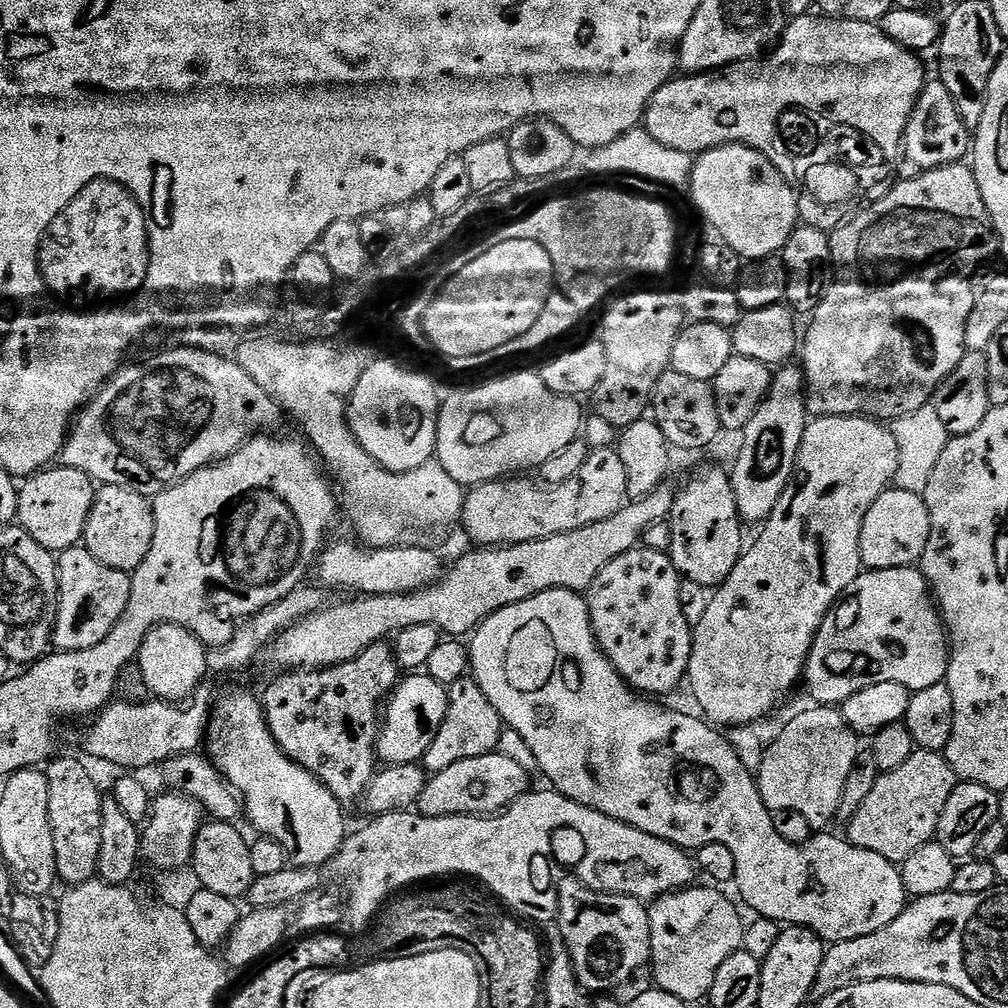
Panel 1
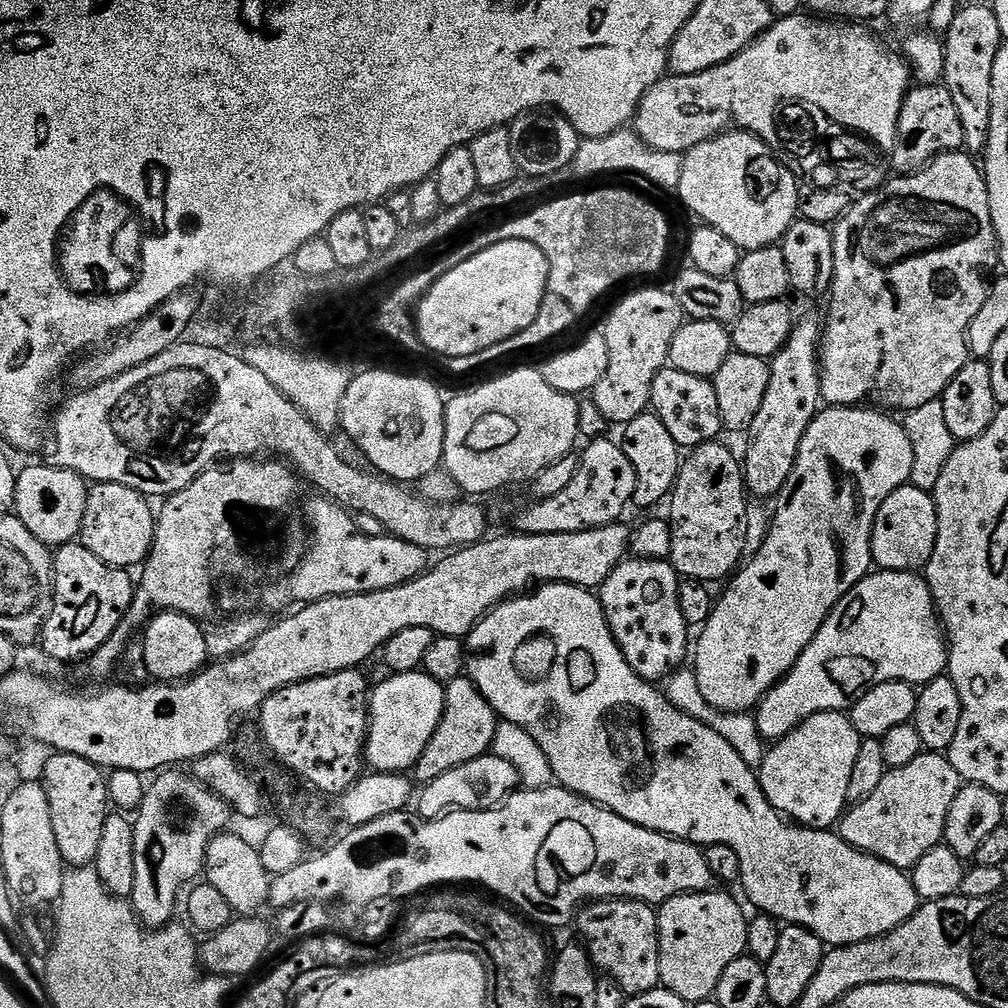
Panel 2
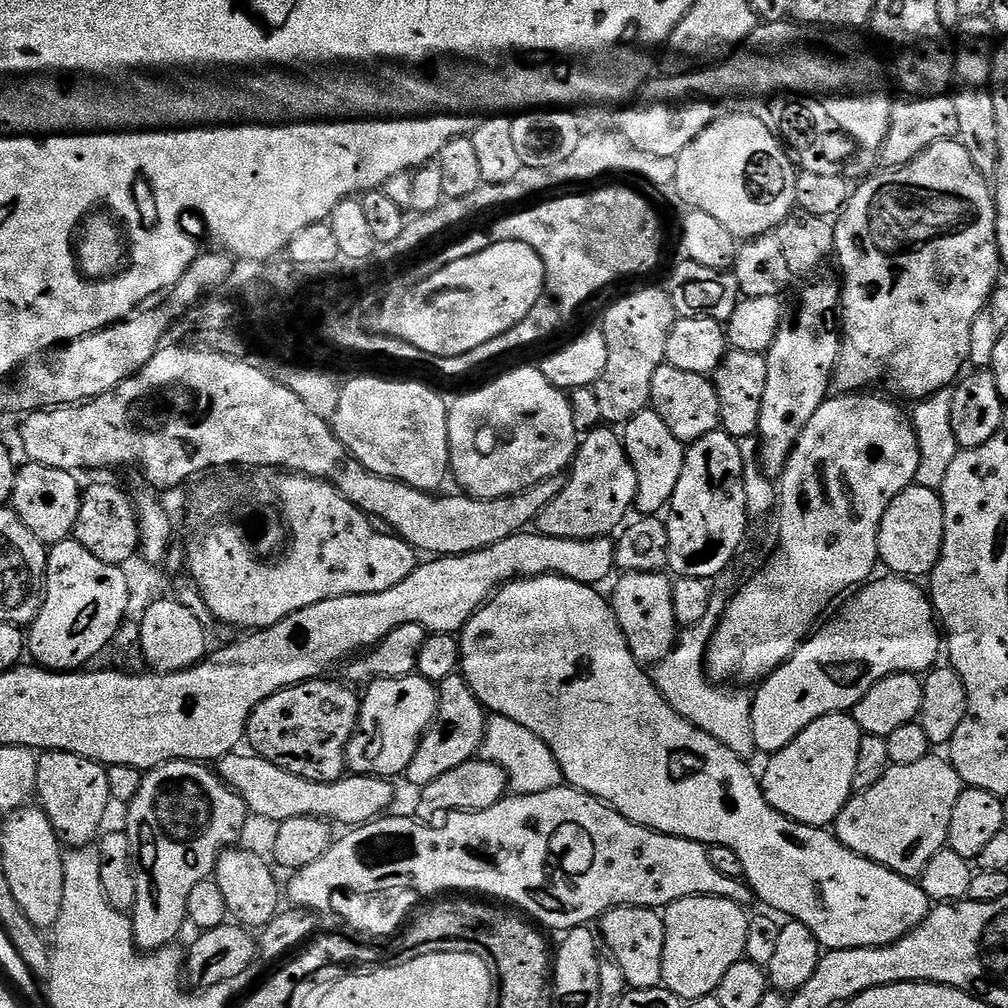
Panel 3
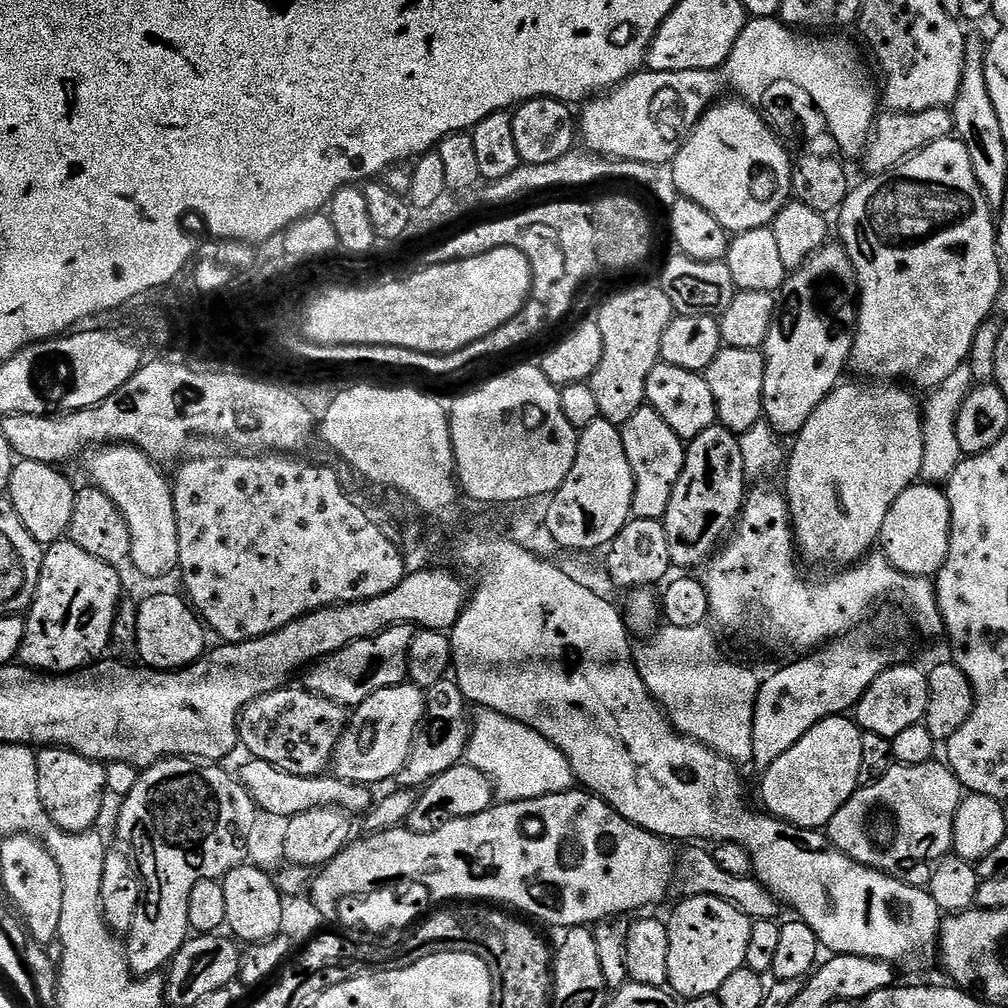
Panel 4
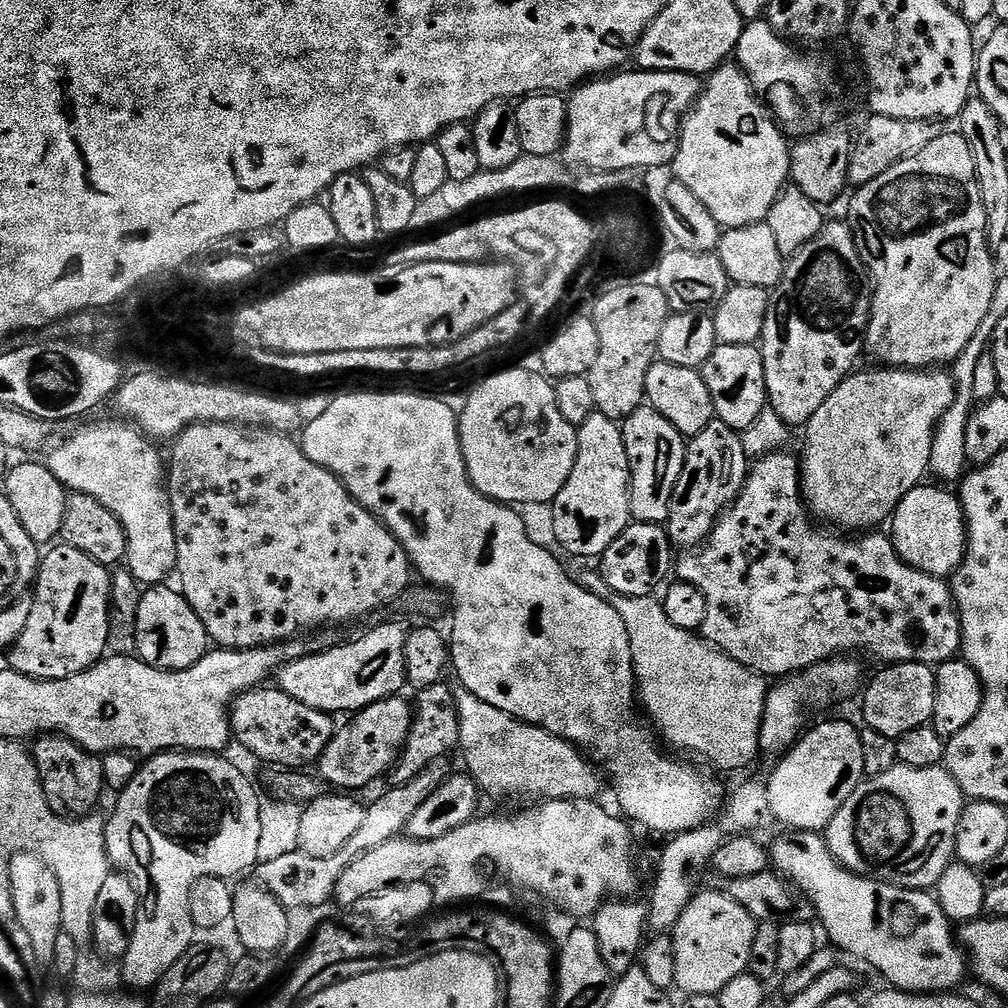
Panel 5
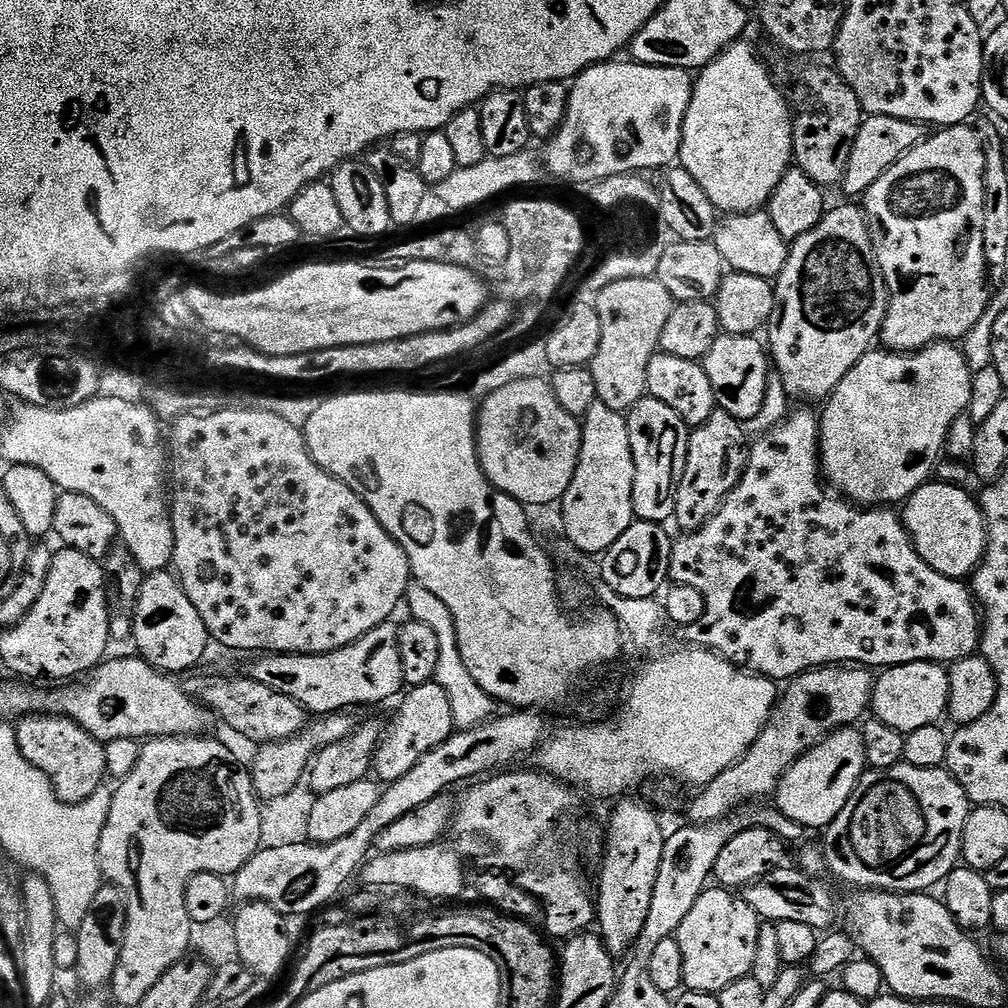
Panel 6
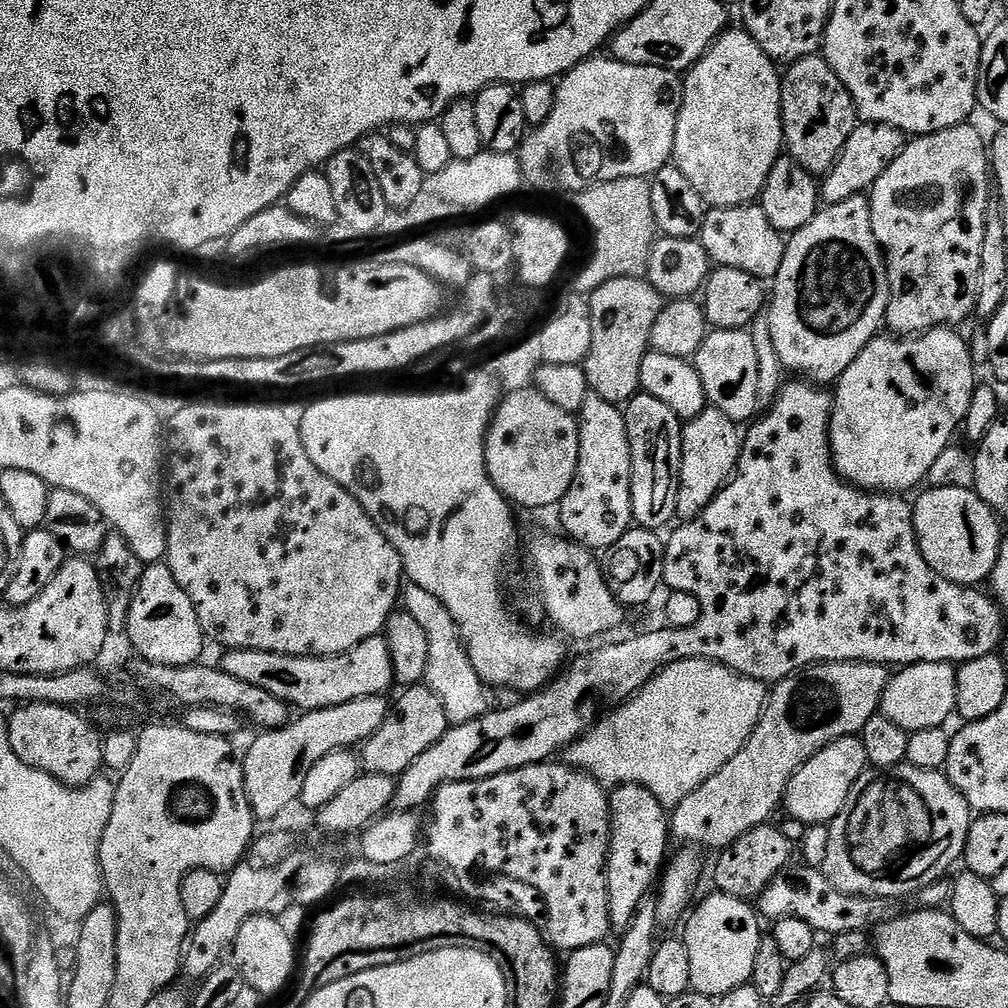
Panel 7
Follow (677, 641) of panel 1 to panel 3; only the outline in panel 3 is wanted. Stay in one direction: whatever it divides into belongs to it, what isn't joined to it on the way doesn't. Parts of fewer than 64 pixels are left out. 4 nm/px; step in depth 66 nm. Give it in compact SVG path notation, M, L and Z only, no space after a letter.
M626 572L619 578L610 595L612 613L618 618L618 626L637 662L654 666L672 652L678 639L672 580L664 572Z

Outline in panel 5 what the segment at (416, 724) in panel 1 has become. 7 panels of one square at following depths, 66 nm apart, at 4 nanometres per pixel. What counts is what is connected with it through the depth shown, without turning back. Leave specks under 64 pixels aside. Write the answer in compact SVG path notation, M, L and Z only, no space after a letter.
M397 694L374 702L355 713L345 728L344 725L337 727L318 761L318 775L325 785L332 787L333 784L336 790L356 790L352 788L364 788L387 773L408 740L408 730L412 725L414 708L404 698Z

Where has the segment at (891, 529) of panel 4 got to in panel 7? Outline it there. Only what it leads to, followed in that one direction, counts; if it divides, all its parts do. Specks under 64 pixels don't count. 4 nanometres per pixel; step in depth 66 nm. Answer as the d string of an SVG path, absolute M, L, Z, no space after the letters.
M929 487L927 491L921 491L912 504L912 521L922 558L926 558L930 570L950 582L983 585L998 562L1002 543L997 513L972 488Z

